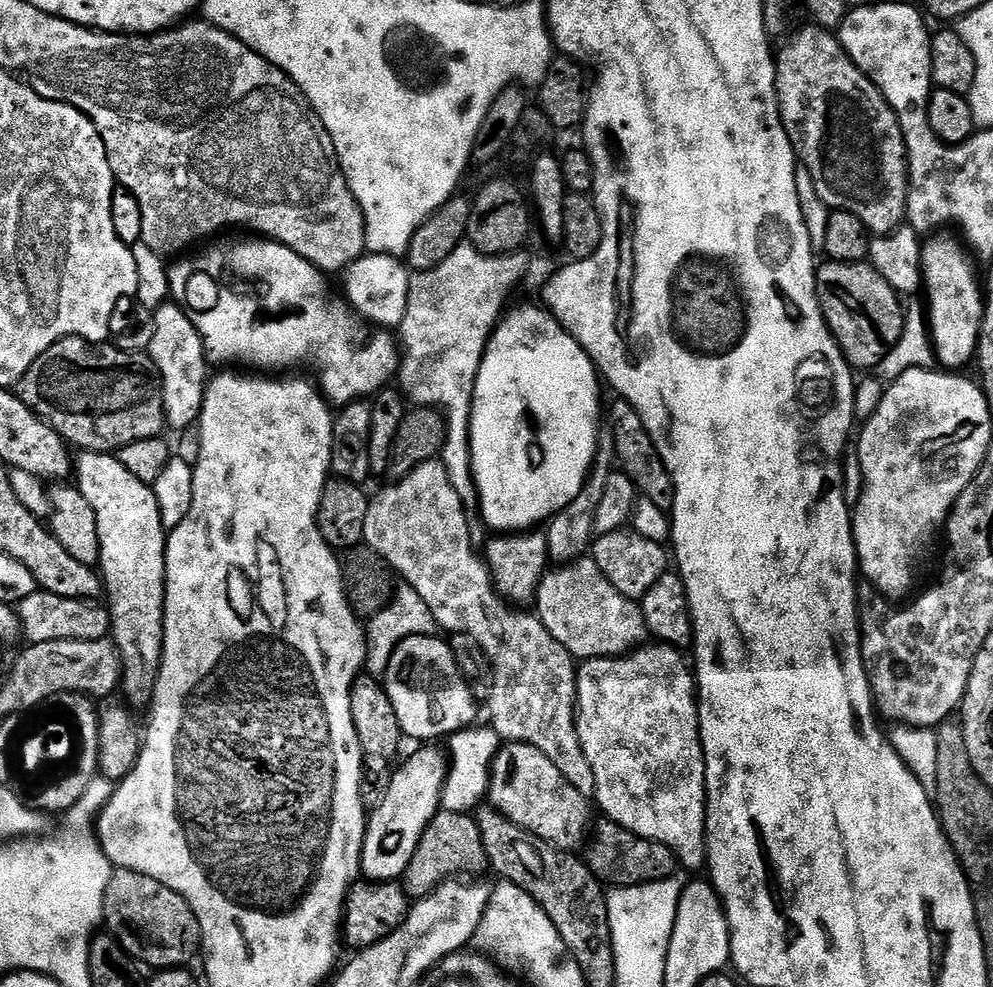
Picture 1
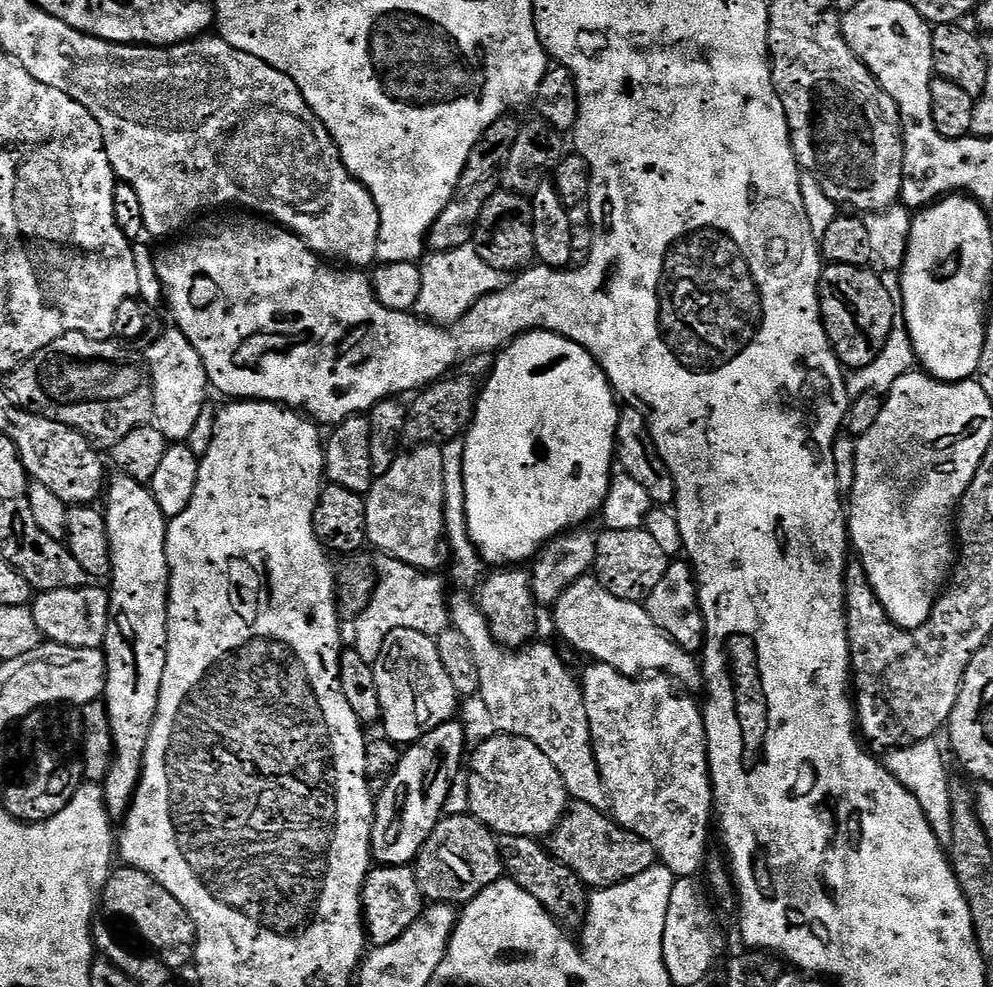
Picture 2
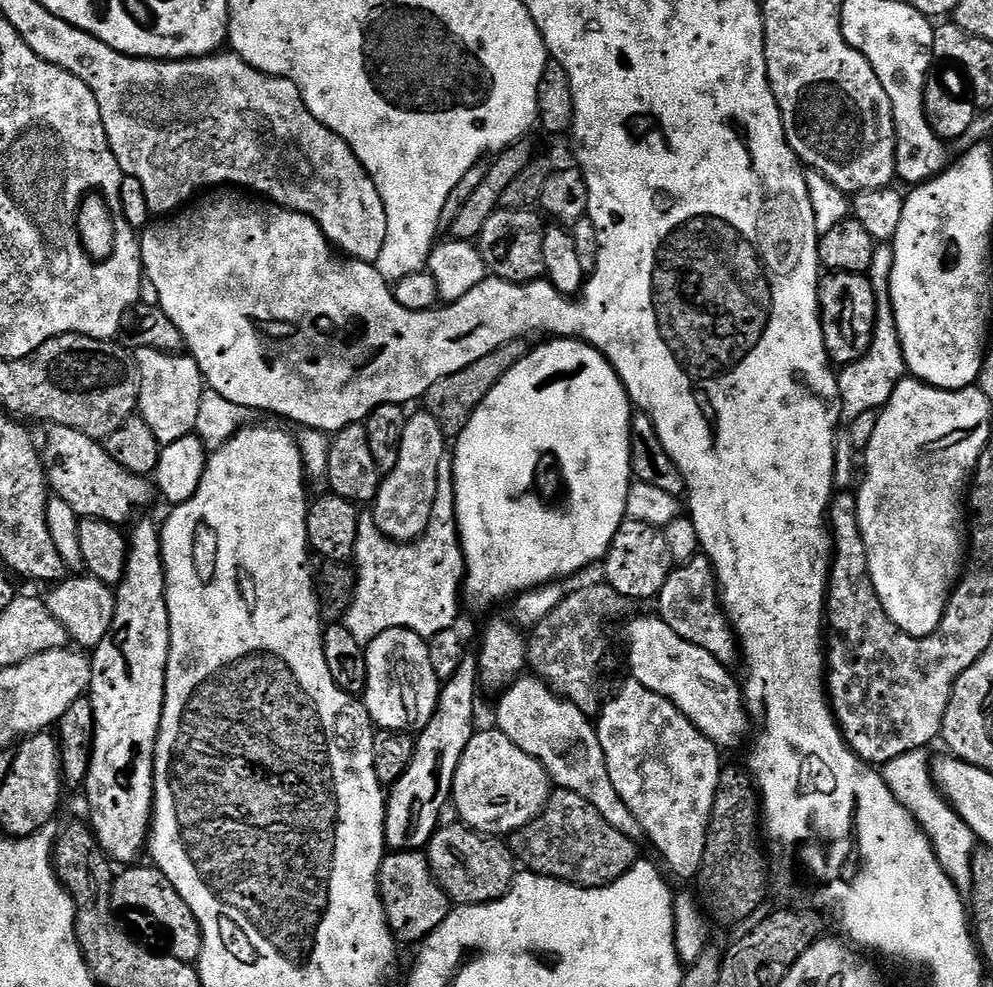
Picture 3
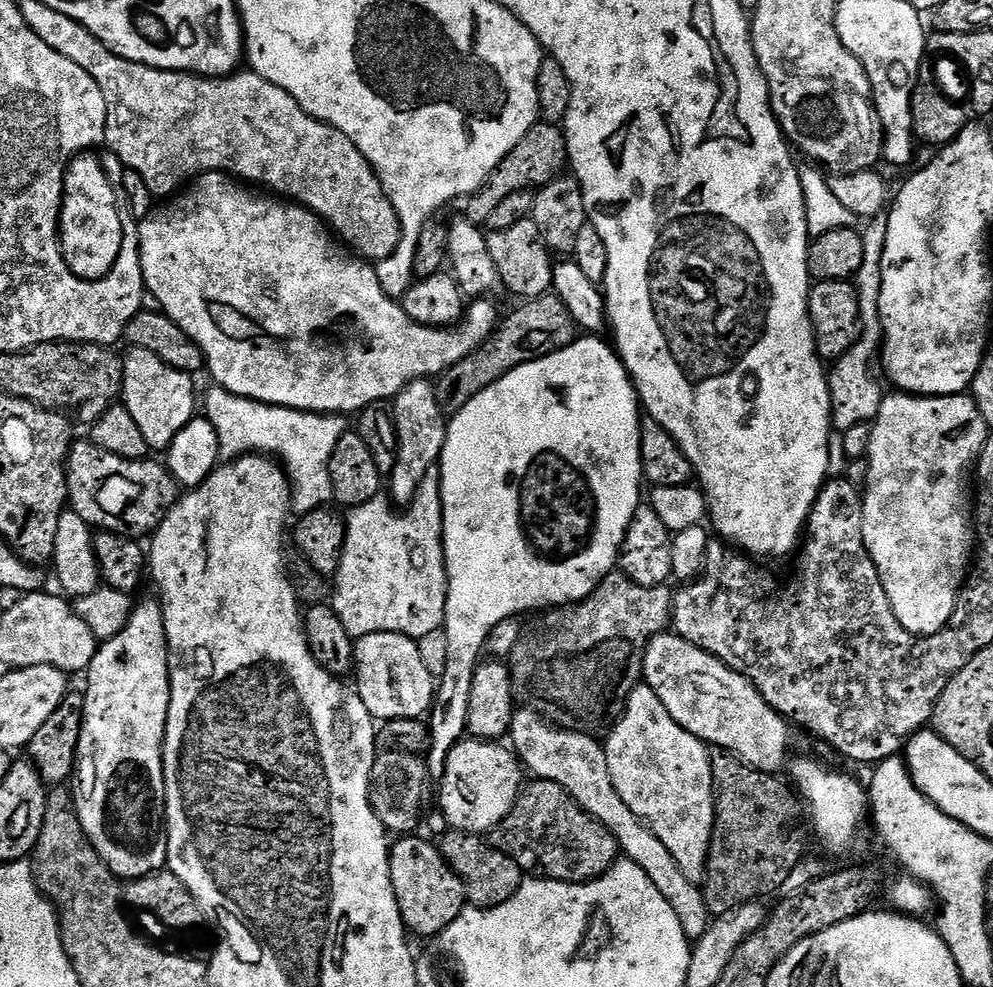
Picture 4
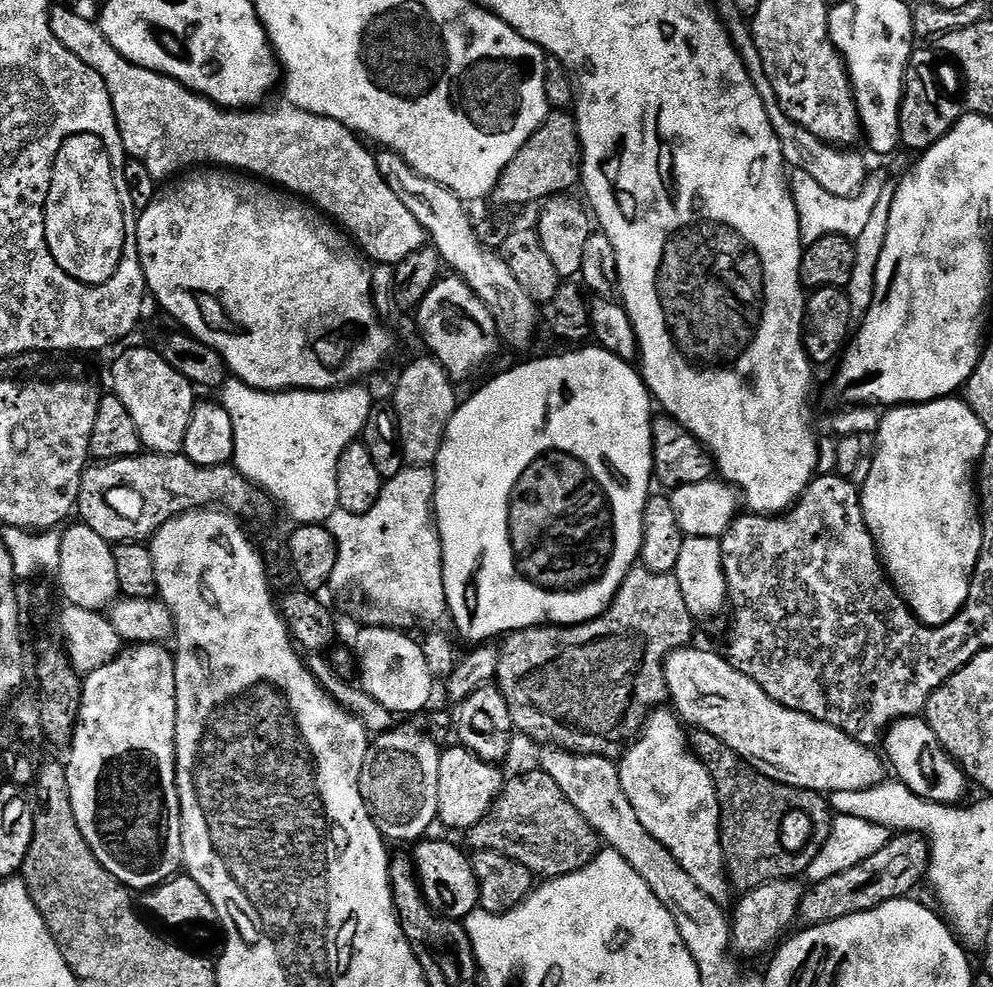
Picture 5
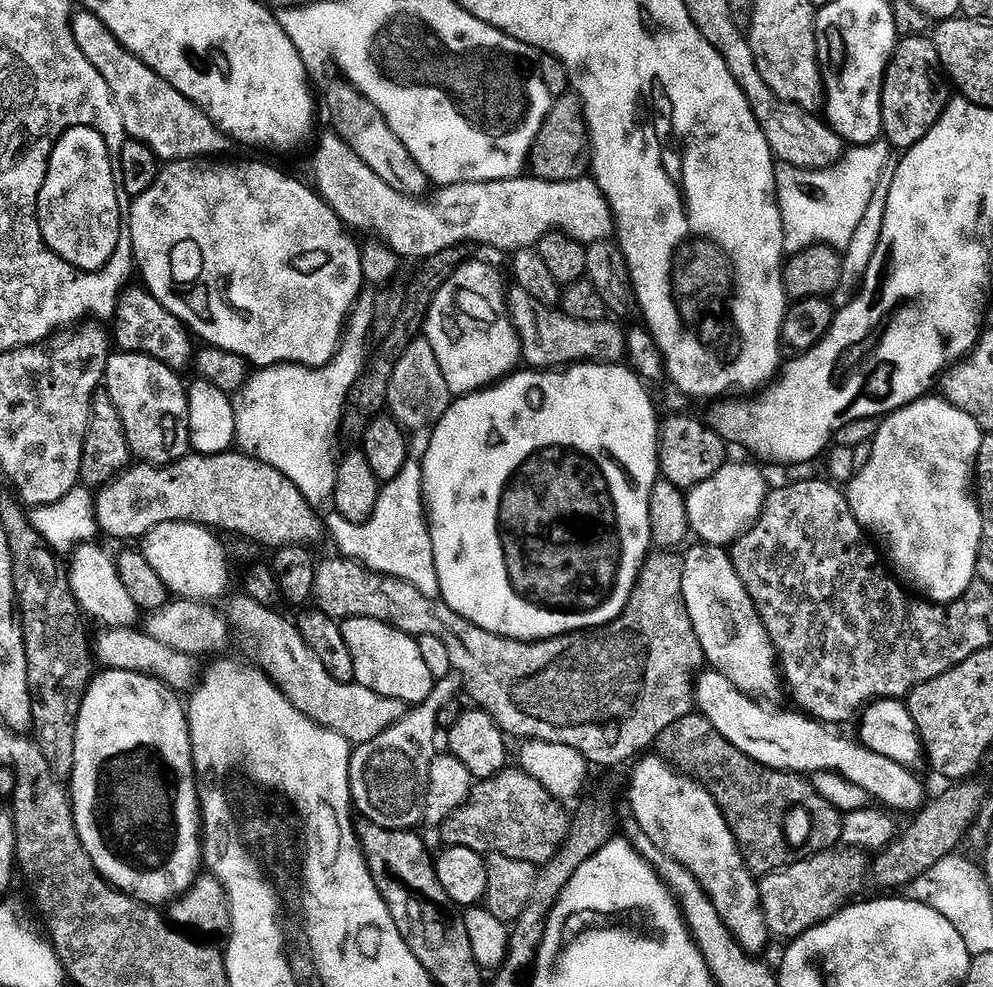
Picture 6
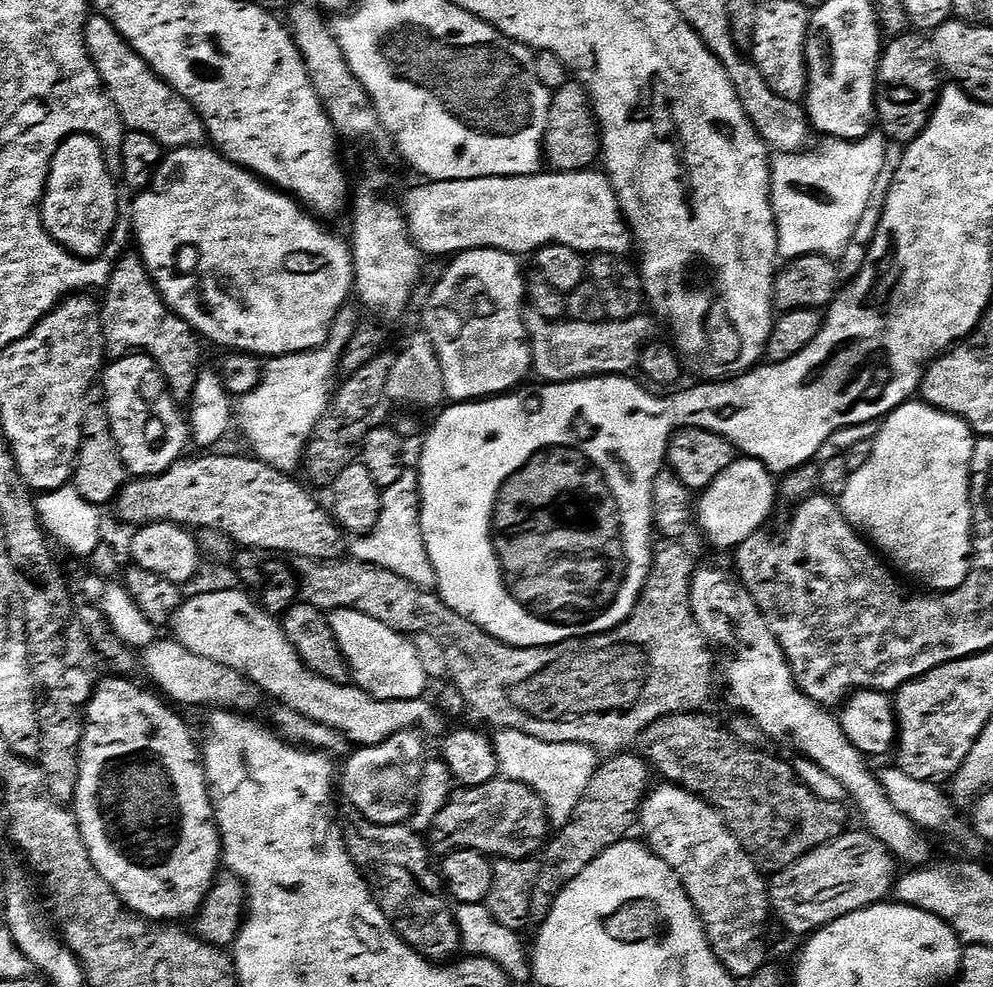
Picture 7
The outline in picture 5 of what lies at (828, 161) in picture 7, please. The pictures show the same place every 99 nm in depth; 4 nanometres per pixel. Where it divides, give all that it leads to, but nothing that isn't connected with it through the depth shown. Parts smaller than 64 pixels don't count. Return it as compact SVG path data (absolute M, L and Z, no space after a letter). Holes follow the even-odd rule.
M793 171L790 176L790 187L794 206L798 210L798 222L800 223L800 239L805 245L818 242L818 238L827 236L845 236L847 240L855 242L866 230L870 223L870 214L874 214L874 205L882 194L882 186L890 179L889 173L880 172L869 175L863 188L854 196L839 196L830 194L830 190L822 190L814 178L805 172Z

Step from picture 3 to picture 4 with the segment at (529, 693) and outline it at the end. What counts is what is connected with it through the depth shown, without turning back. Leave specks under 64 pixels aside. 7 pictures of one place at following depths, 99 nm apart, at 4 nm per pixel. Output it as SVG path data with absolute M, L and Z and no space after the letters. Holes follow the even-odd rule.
M524 706L512 713L510 744L521 765L533 777L562 786L562 790L570 793L595 820L610 830L610 834L614 834L621 853L642 866L650 882L658 886L662 898L674 906L674 914L678 914L678 922L682 922L682 930L689 941L699 940L710 923L704 893L694 882L690 882L690 878L686 878L686 874L682 874L682 870L678 870L678 862L674 862L670 850L666 850L666 846L662 846L662 842L658 842L658 838L654 838L650 829L637 818L634 810L630 810L630 806L618 798L618 790L614 790L614 782L610 782L603 743L586 732L557 728L541 713Z

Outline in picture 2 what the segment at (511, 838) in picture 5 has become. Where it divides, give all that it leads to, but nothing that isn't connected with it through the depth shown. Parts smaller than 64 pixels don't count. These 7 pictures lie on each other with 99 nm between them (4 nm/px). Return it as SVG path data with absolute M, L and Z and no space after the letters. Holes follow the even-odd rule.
M579 802L573 803L564 813L556 829L547 837L546 847L554 859L574 870L581 882L592 890L638 878L642 870L650 870L658 863L654 846L650 846L646 838L627 832L601 809Z

